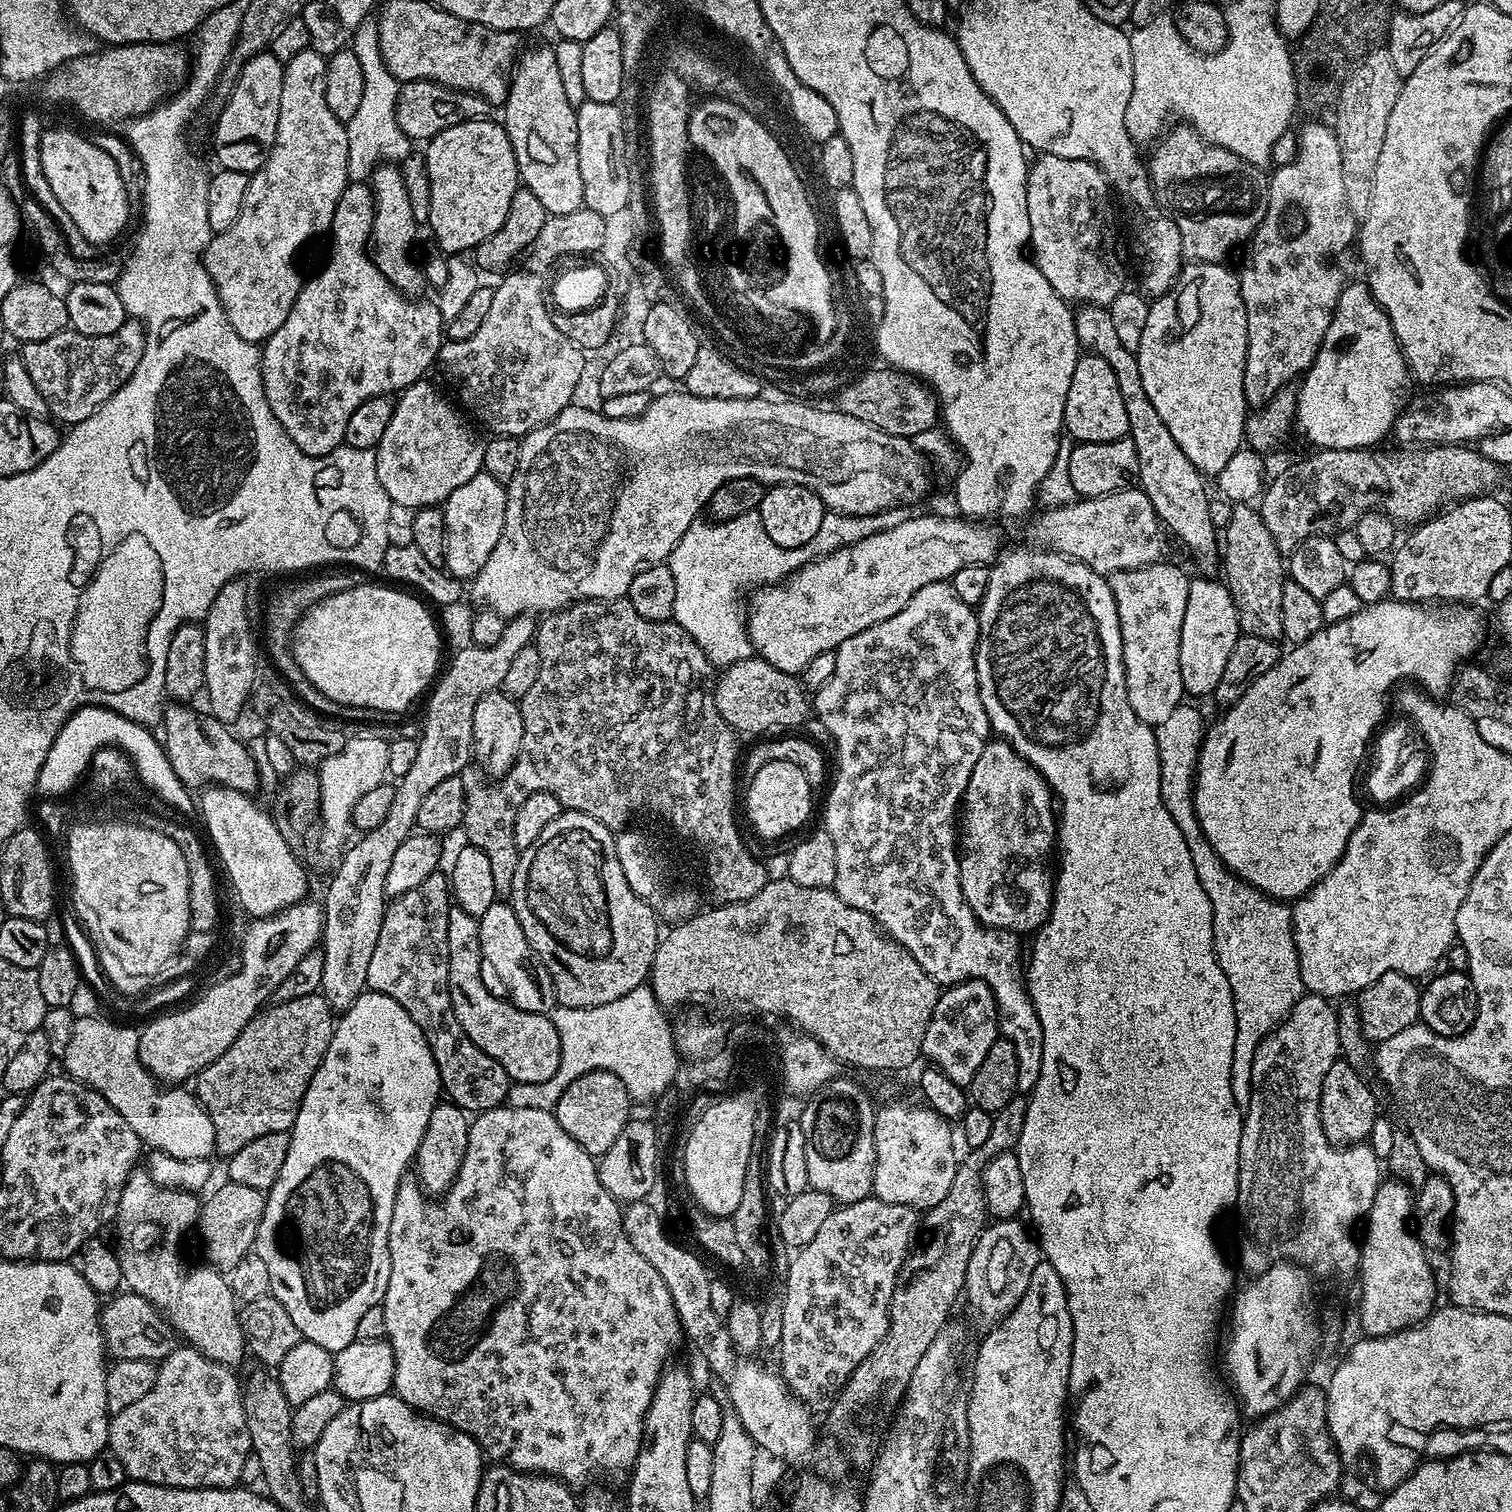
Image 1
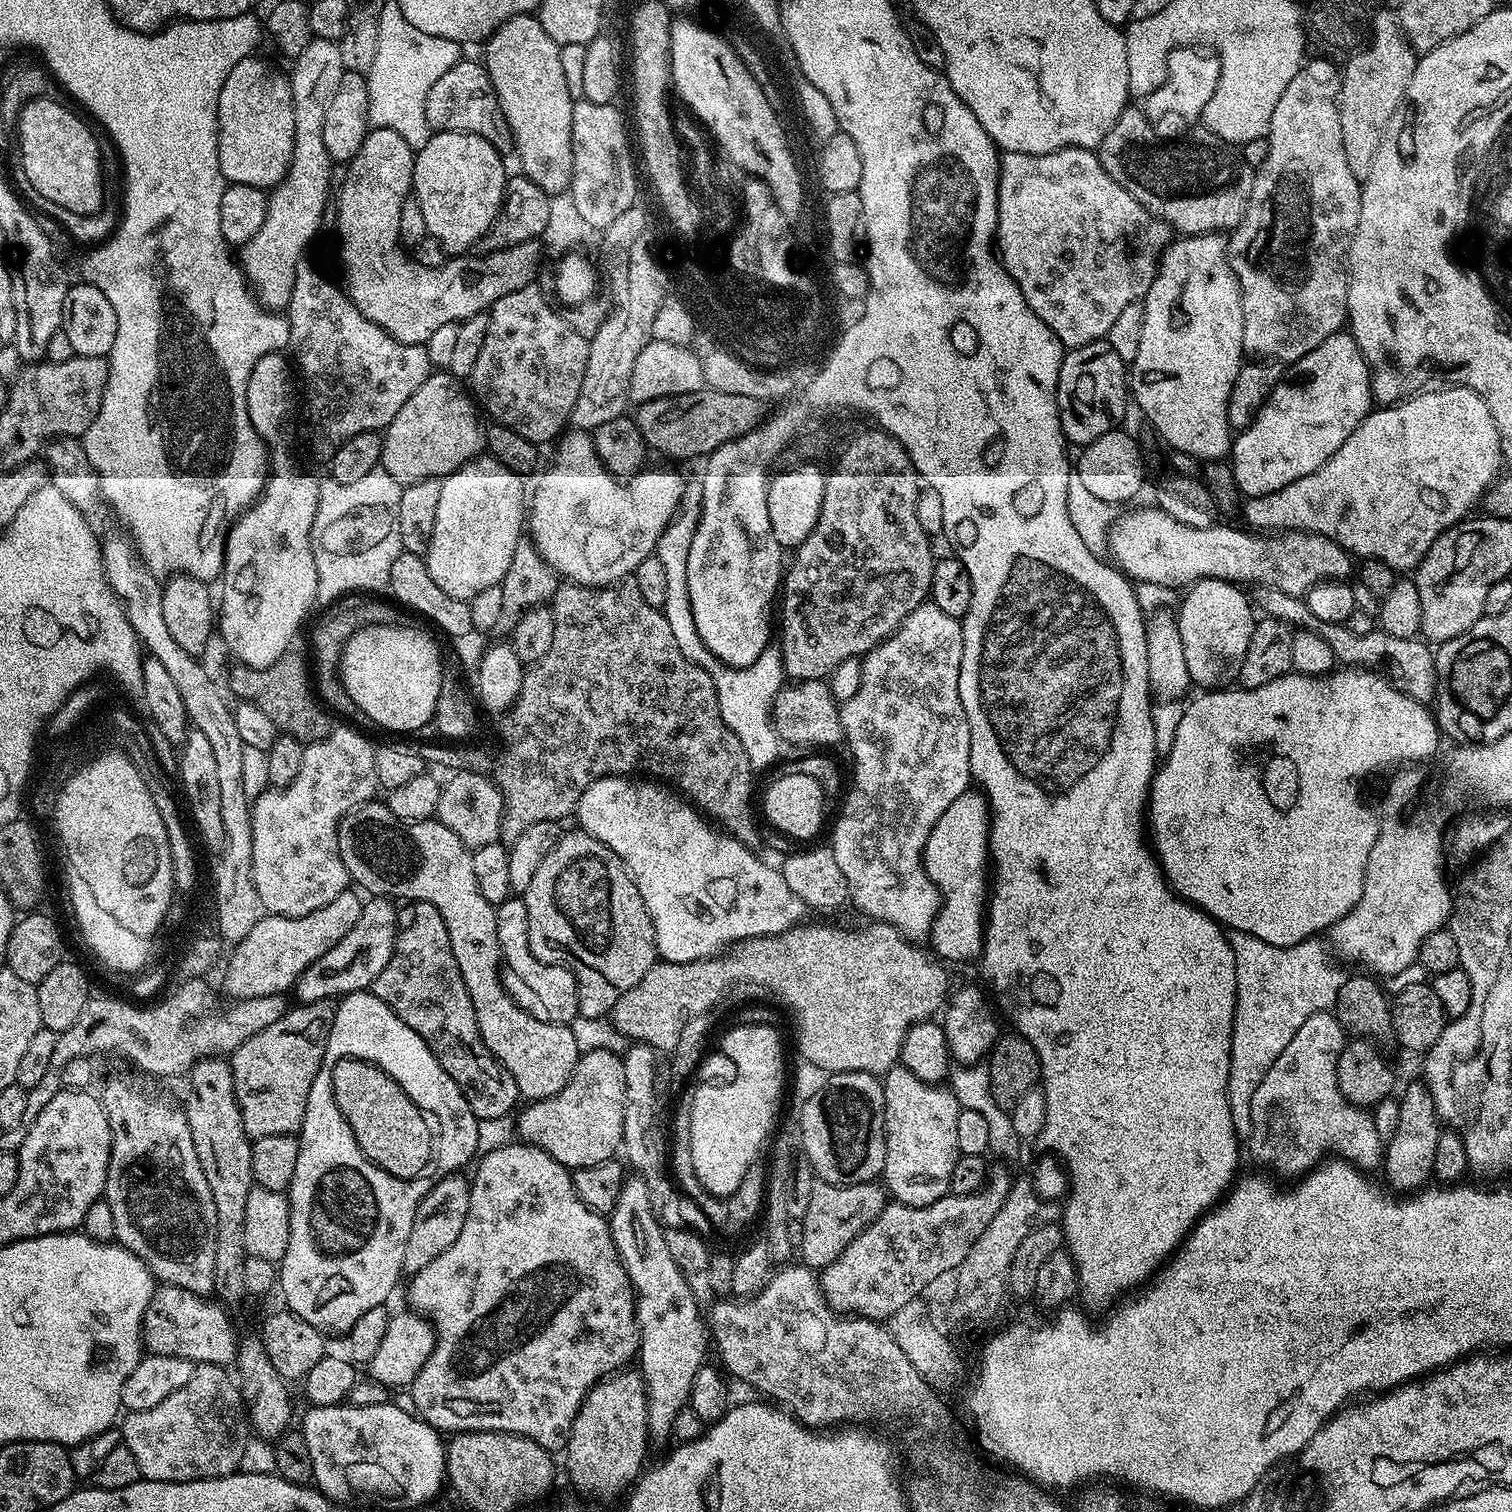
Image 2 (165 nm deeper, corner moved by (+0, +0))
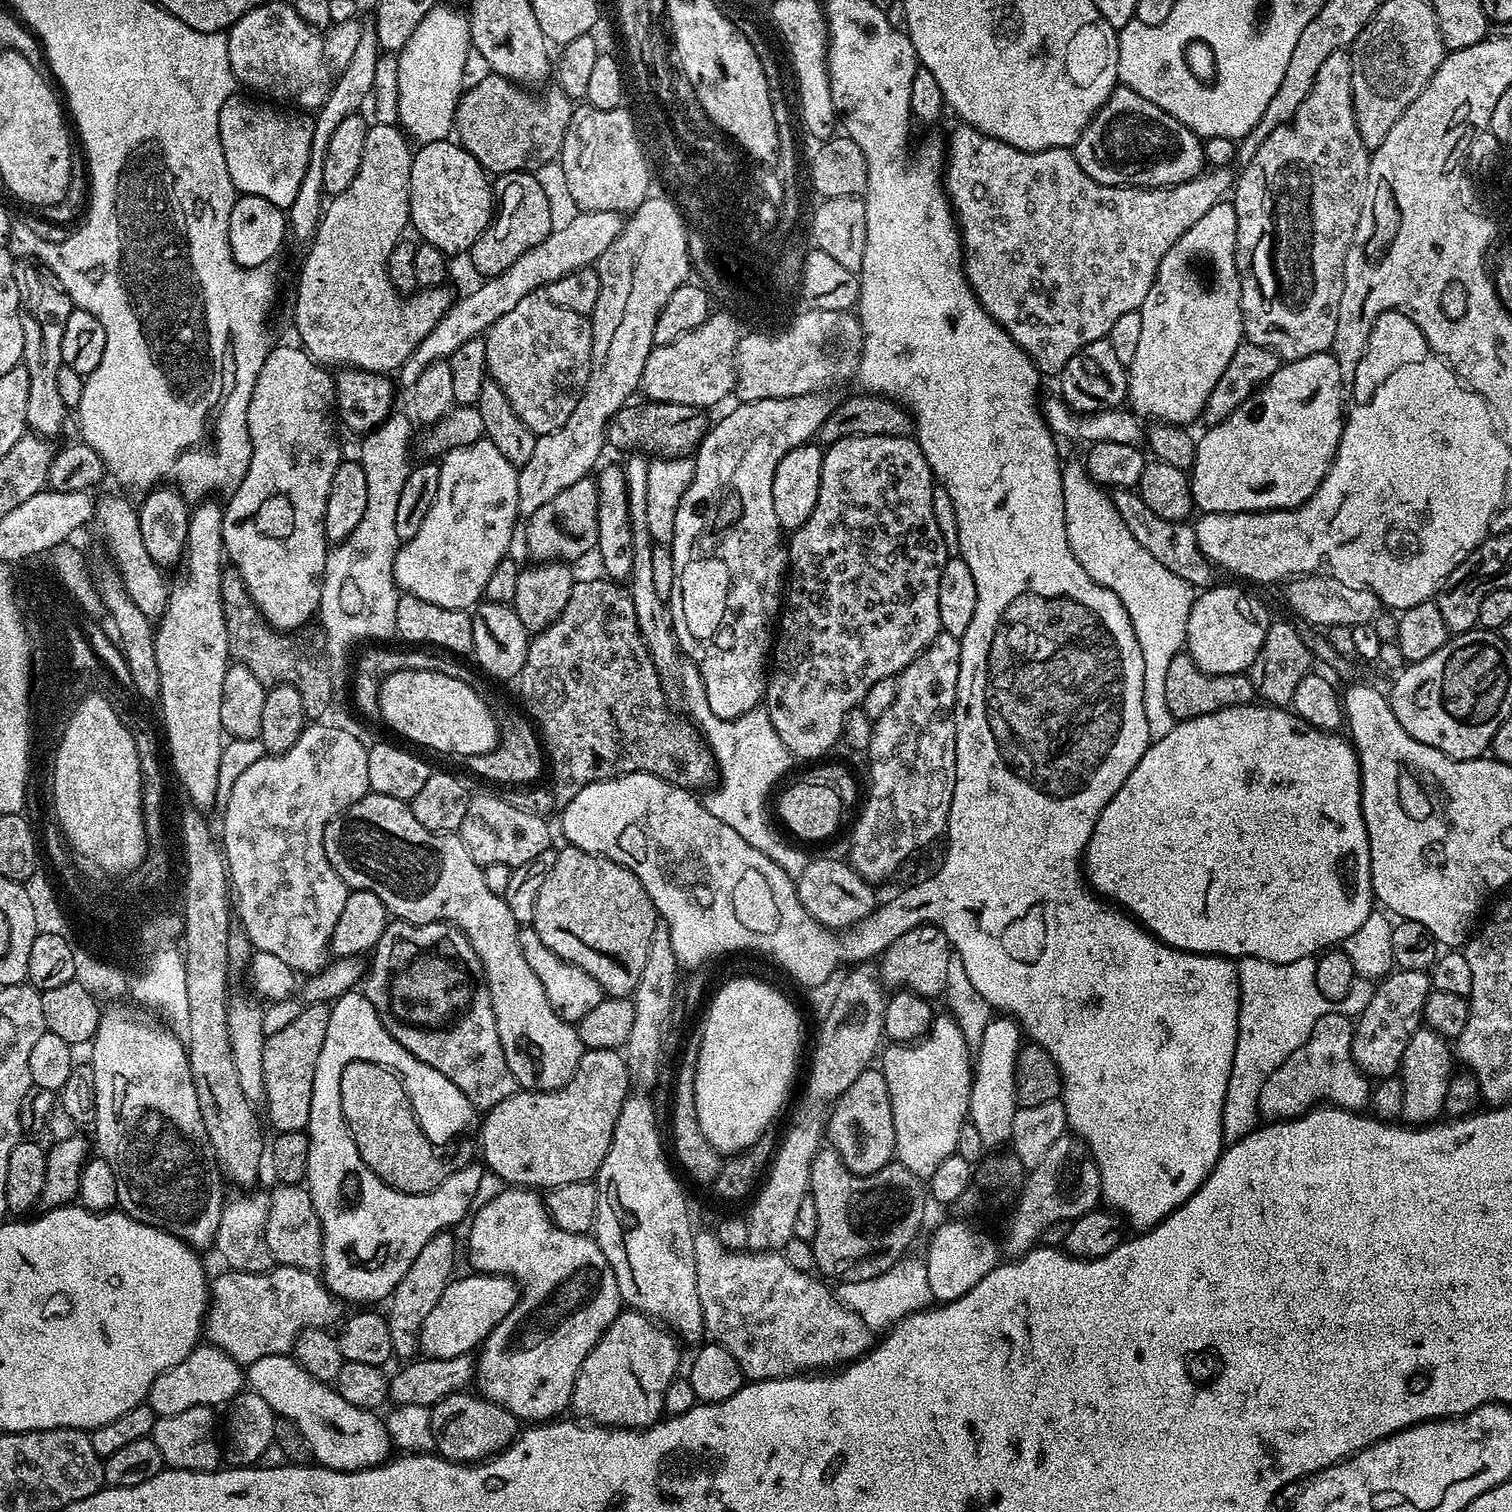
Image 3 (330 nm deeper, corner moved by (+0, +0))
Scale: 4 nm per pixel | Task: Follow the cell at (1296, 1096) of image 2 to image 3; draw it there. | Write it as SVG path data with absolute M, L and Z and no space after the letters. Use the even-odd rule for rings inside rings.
M1330 1010L1318 1018L1312 1037L1298 1046L1298 1050L1294 1050L1294 1054L1290 1054L1290 1058L1270 1074L1270 1078L1266 1078L1266 1086L1262 1086L1262 1094L1258 1098L1260 1114L1265 1121L1295 1120L1321 1102L1350 1112L1360 1112L1369 1107L1369 1077L1360 1071L1352 1057L1353 1027L1353 1021L1340 1010Z

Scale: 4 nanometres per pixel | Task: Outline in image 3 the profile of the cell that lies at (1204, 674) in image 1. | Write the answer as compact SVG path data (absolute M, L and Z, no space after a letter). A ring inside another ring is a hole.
M1220 587L1203 589L1192 604L1186 626L1186 652L1206 674L1238 676L1247 673L1254 658L1258 658L1270 617L1262 605L1256 604L1252 608L1242 589Z

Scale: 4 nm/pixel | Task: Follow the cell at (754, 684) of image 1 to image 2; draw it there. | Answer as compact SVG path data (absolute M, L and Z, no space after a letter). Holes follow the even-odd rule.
M801 680L785 683L772 704L772 722L785 745L801 744L804 750L828 750L831 744L844 740L840 704L832 697L831 687L824 680Z

